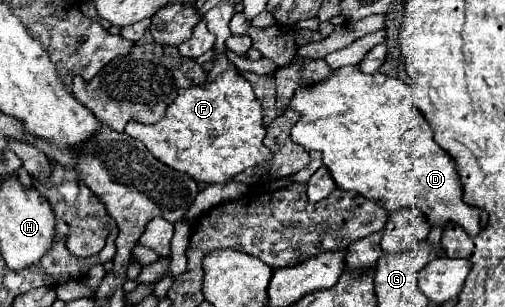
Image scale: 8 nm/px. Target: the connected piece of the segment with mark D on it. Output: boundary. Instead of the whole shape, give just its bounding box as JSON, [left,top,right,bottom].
[289,66,487,234]

